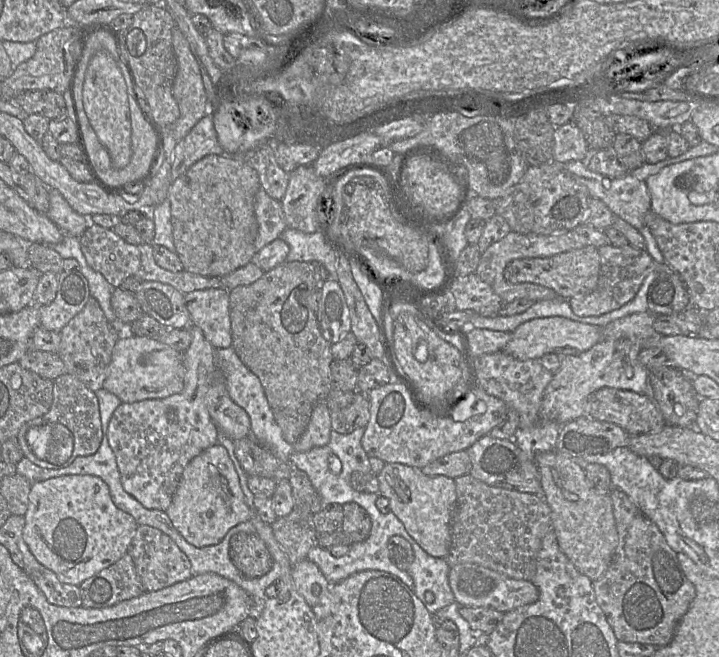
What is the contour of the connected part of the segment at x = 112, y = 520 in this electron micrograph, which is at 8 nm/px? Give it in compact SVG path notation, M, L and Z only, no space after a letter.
M87 474L85 475L62 475L62 476L57 476L57 477L47 479L44 481L33 483L31 485L31 490L29 494L29 506L28 506L28 509L24 517L26 519L26 524L23 529L23 538L25 542L27 543L30 551L35 556L35 558L42 565L49 568L53 572L55 572L61 582L77 585L78 587L83 581L95 575L99 571L114 564L124 554L126 554L135 536L136 530L138 528L136 521L130 514L116 507L116 505L114 504L111 498L110 489L107 483L98 476L87 475Z

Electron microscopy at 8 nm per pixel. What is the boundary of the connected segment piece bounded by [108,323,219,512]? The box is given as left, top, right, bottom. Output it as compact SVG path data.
M191 323L188 327L192 335L192 342L189 348L183 353L183 367L184 367L184 388L181 393L169 396L163 399L149 399L134 403L121 403L121 405L114 411L108 426L108 442L114 455L116 457L117 465L119 468L121 483L124 490L136 499L143 507L149 510L160 510L166 511L170 506L174 493L178 487L182 472L184 471L187 464L200 455L207 448L219 443L219 430L210 418L206 405L206 393L208 390L209 382L216 371L215 361L215 348L212 344L204 337L202 330Z

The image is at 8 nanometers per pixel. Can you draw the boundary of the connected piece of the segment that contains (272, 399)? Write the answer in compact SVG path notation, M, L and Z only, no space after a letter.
M284 262L269 272L266 272L262 278L247 286L238 286L229 292L230 299L230 320L231 320L231 336L232 347L241 361L252 371L260 380L268 404L274 415L274 419L282 430L283 438L292 446L299 440L309 423L313 408L319 402L324 402L332 390L332 375L330 372L333 356L330 350L331 343L328 342L320 330L320 321L317 318L319 313L319 300L321 298L320 283L315 278L315 273L309 262Z

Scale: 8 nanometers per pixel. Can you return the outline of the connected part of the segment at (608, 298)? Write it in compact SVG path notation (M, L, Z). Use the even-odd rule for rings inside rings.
M610 243L597 249L600 256L597 287L585 296L568 299L573 313L580 317L601 316L619 309L635 297L645 277L656 271L656 262L646 250L631 245L615 247Z

